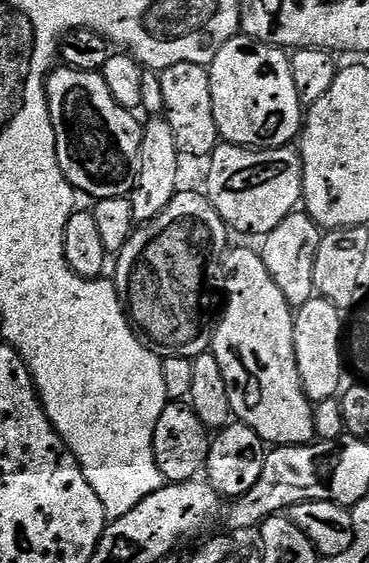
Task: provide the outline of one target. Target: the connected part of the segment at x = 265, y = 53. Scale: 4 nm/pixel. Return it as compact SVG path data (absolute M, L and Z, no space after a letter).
M238 33L218 49L210 65L210 93L214 97L214 121L220 130L220 138L236 147L267 149L289 146L302 130L302 104L298 89L294 89L294 77L290 77L291 58L281 48Z

